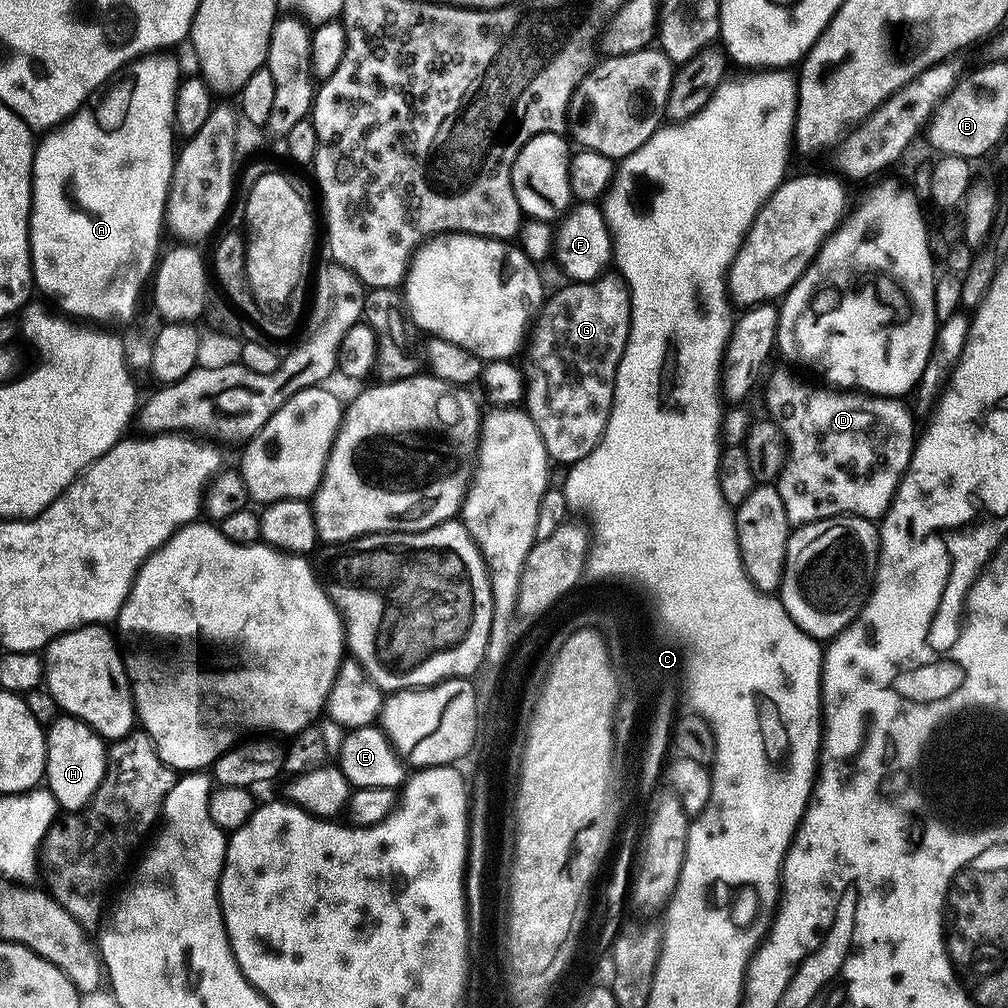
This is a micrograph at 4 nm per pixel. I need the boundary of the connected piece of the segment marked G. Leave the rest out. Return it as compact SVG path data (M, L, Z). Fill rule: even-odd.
M605 274L599 280L585 284L568 282L565 285L545 299L530 334L532 353L528 356L526 367L526 411L534 426L538 426L538 434L542 434L549 457L555 463L557 460L563 466L571 466L586 458L586 454L598 446L606 430L618 362L630 330L630 304L627 287L616 274Z

